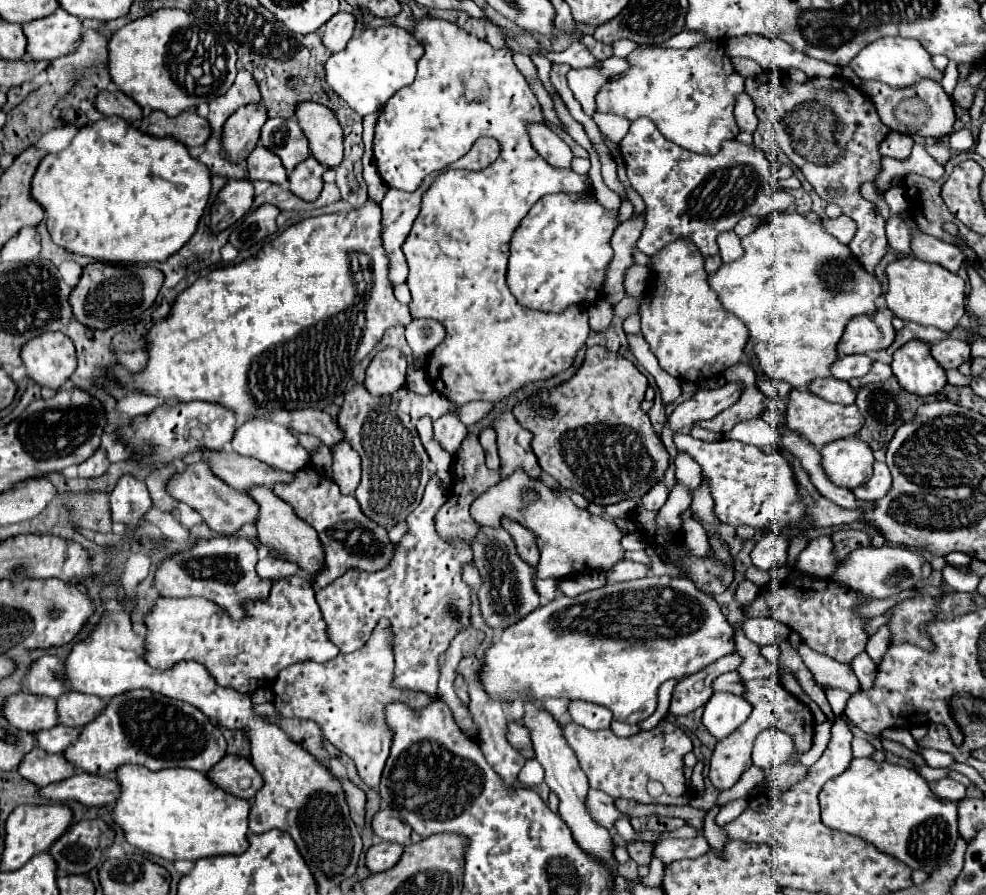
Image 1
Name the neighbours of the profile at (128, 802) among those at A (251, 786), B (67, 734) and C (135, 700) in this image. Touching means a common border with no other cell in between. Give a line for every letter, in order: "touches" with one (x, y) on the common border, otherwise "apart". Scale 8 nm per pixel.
A: touches (226, 790)
B: apart
C: touches (159, 770)

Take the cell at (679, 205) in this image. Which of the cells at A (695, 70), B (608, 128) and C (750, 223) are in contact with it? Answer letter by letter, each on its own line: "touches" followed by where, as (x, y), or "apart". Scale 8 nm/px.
A: touches (679, 144)
B: touches (625, 134)
C: touches (747, 215)

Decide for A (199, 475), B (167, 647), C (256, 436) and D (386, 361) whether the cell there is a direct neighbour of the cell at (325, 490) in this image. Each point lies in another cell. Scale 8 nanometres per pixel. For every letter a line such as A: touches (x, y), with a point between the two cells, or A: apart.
A: apart
B: touches (311, 583)
C: touches (301, 468)
D: apart

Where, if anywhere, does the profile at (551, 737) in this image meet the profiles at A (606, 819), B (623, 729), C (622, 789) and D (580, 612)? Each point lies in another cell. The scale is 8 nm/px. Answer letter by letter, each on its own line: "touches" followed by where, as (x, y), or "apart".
A: touches (591, 816)
B: apart
C: touches (575, 755)
D: touches (533, 700)

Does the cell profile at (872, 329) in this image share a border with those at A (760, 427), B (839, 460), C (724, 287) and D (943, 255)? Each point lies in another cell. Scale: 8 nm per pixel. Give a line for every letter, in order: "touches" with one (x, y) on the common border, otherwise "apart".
A: apart
B: apart
C: touches (846, 325)
D: apart

